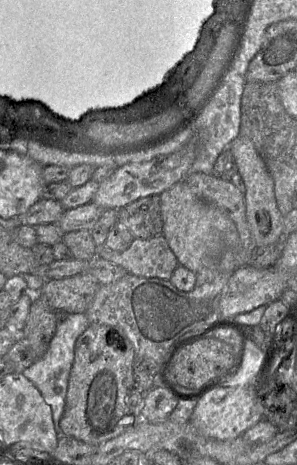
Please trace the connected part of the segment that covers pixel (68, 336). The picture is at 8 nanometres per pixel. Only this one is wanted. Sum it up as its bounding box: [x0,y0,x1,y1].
[23,313,89,439]

